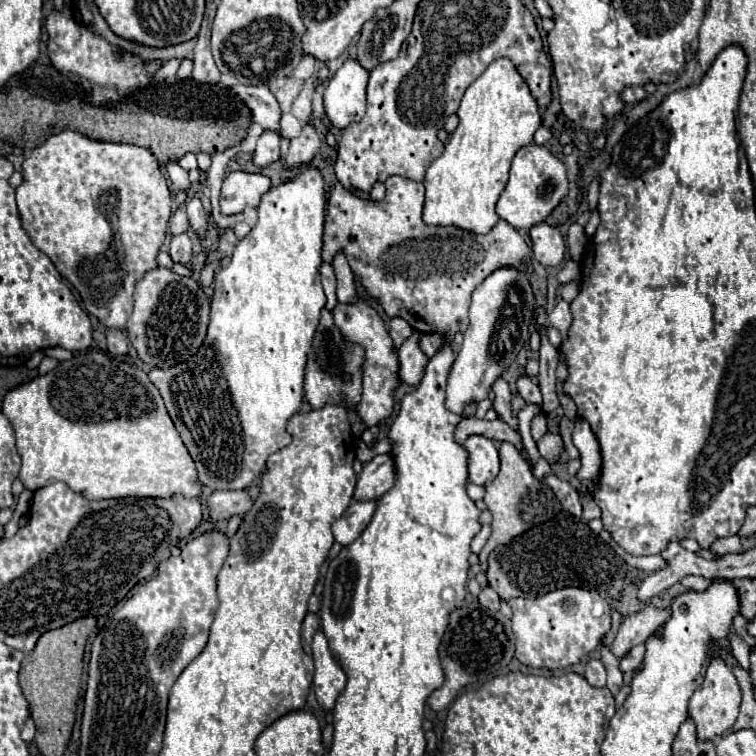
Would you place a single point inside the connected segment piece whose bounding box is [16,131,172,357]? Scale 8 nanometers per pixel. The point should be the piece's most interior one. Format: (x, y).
(100, 211)

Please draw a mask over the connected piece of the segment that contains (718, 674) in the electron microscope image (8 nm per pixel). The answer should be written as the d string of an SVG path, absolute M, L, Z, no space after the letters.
M718 655L712 657L712 661L704 673L704 683L694 691L690 705L688 705L688 713L696 721L698 737L700 739L716 739L716 737L728 733L738 717L740 701L742 701L742 693L740 693L740 685L736 681L732 669L724 663L722 657L718 657Z

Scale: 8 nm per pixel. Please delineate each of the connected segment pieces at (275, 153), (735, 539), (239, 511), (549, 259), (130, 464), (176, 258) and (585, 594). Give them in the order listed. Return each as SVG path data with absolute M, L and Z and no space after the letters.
M264 131L254 151L254 163L260 167L266 167L278 159L280 159L280 133Z
M732 535L732 537L726 537L726 539L716 541L716 543L710 547L710 551L712 551L712 553L744 553L738 535Z
M214 491L206 503L214 523L220 519L230 519L232 515L246 515L252 507L250 495L246 491Z
M540 223L530 227L530 239L532 239L532 253L538 263L544 267L558 267L564 259L564 239L556 227L550 227L548 223Z
M102 351L74 353L74 357L70 361L62 361L54 371L50 371L42 377L36 377L34 381L24 383L24 385L8 391L6 397L4 397L4 403L2 403L2 413L10 419L10 423L14 427L14 433L16 433L16 449L22 457L20 479L22 479L26 489L36 491L36 489L40 489L44 485L50 485L54 481L64 481L74 493L80 493L86 499L112 499L112 497L164 497L164 499L170 499L174 495L182 495L186 499L192 499L192 497L200 497L200 493L204 489L198 483L198 473L196 473L194 459L190 457L186 445L182 443L180 433L178 433L176 425L172 423L158 389L148 381L148 377L142 369L130 367L126 363L118 363Z
M186 233L172 237L170 257L174 263L188 263L192 259L192 241Z
M566 587L536 599L512 599L512 631L516 635L516 659L534 669L558 671L576 665L596 651L610 631L610 605L596 591Z

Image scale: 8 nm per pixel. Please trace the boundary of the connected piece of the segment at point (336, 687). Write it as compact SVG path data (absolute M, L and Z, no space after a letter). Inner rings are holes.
M322 631L314 635L312 651L314 651L314 665L316 665L316 673L314 673L316 699L324 711L332 711L338 695L344 691L346 675L340 669L340 665L334 661Z

